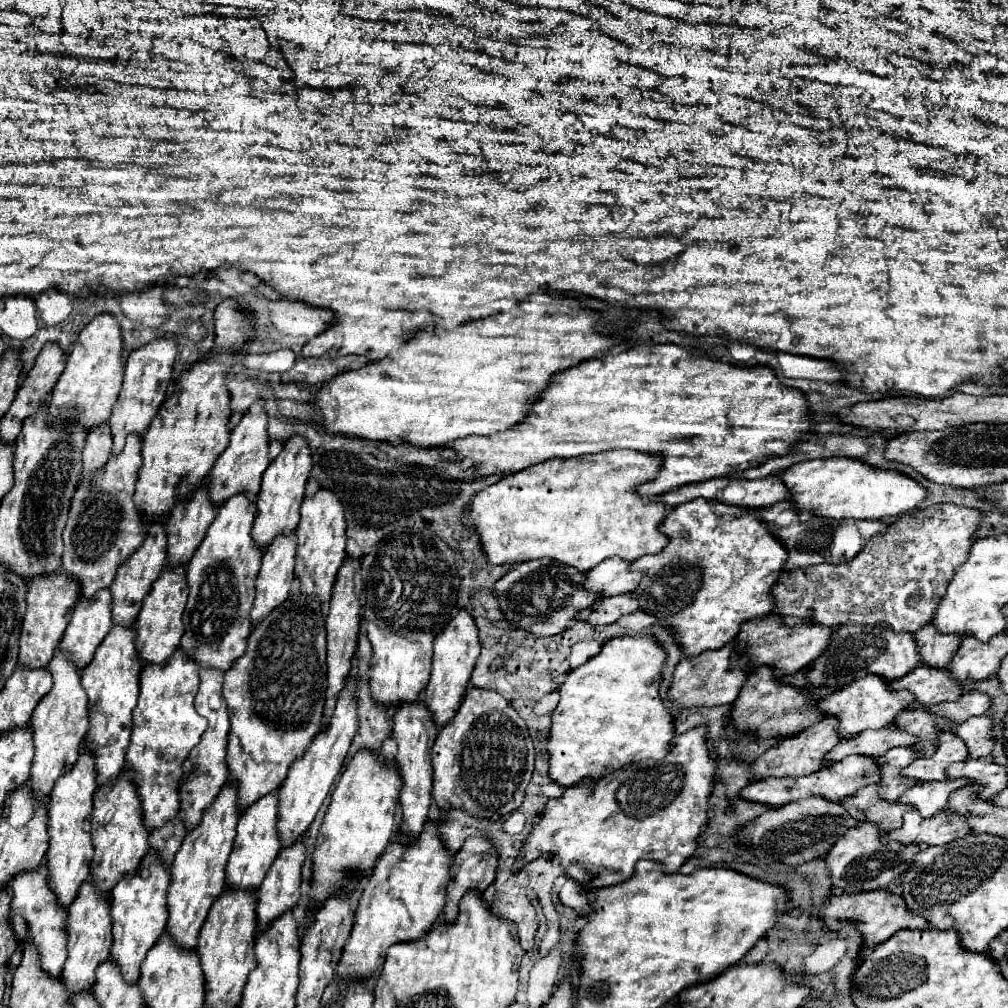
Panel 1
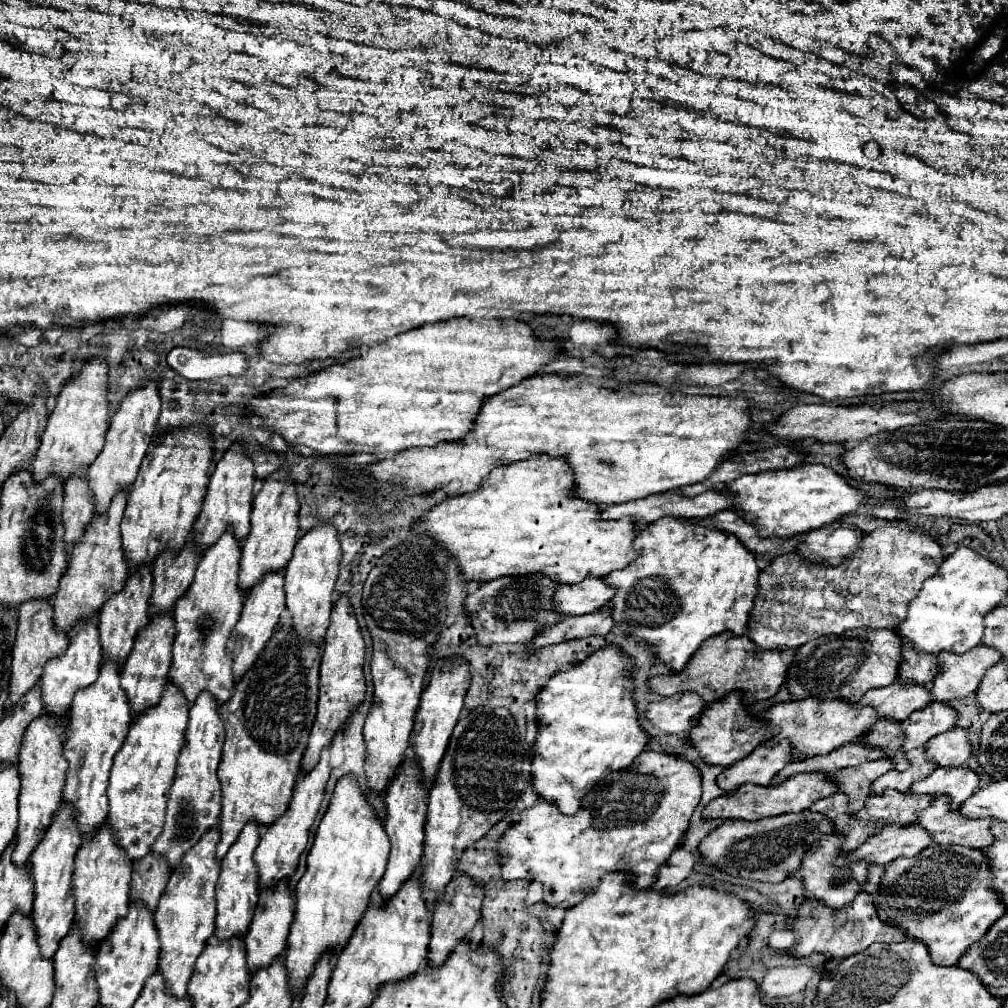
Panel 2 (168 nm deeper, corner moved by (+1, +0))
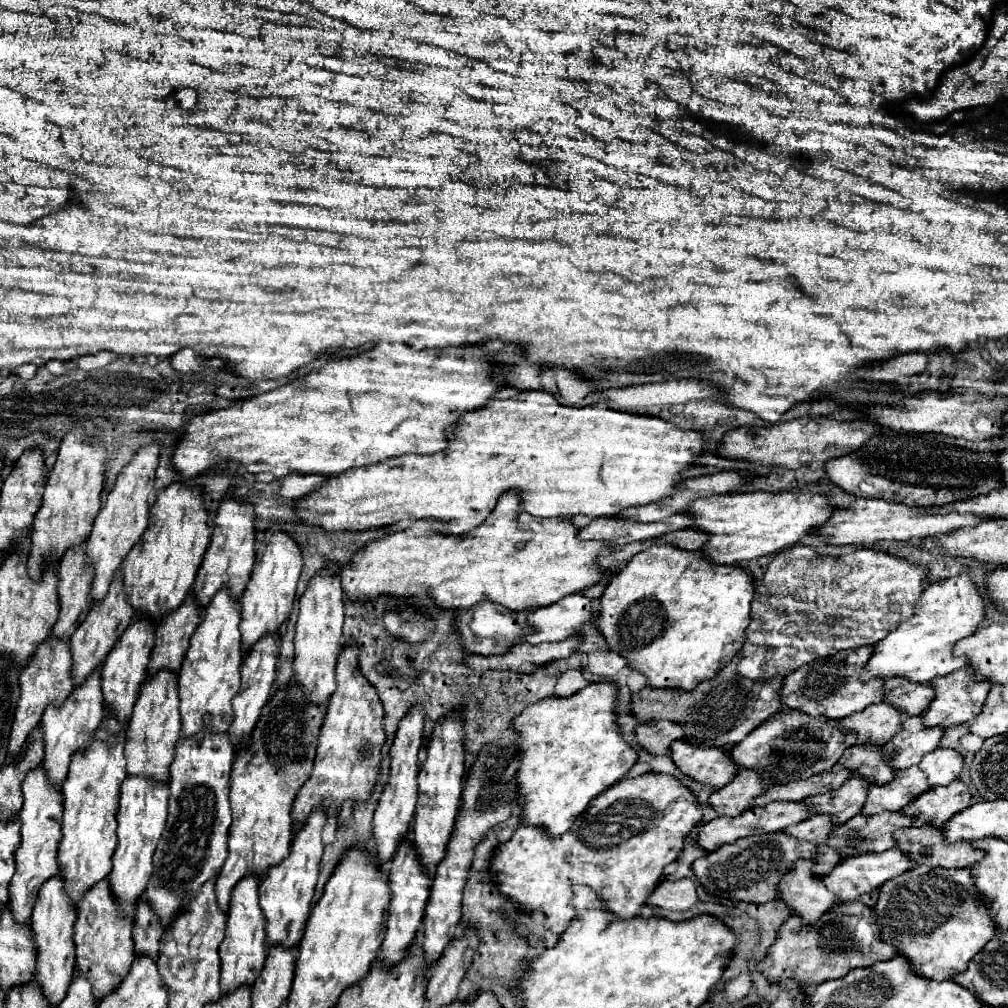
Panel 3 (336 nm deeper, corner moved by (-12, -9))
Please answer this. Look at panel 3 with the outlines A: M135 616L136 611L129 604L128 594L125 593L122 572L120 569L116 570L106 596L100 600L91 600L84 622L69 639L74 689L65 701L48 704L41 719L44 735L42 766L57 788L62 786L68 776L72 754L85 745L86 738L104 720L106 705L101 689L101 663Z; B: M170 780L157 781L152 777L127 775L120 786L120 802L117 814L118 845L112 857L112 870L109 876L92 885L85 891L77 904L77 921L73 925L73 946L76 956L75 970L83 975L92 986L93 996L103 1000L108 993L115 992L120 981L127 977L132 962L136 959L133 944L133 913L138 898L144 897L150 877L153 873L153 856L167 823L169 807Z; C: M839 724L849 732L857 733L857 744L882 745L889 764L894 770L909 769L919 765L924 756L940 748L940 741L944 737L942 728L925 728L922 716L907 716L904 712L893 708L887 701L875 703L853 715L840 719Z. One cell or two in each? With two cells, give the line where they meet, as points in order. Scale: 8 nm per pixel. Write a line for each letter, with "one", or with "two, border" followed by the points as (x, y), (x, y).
A: two, border (100, 666), (94, 668), (75, 685)
B: two, border (109, 876), (111, 891), (118, 899), (120, 908), (132, 918)
C: two, border (906, 715), (901, 722), (899, 731), (882, 745)

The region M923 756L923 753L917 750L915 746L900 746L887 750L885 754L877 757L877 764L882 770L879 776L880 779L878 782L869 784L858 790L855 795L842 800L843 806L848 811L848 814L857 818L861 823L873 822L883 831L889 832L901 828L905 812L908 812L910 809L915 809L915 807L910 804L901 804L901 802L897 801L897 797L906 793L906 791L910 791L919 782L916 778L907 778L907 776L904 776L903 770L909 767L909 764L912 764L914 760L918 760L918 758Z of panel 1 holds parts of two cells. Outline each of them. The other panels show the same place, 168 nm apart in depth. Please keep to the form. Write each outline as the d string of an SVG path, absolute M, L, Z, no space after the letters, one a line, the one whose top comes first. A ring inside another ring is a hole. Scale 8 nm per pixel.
M900 746L887 750L885 754L877 757L877 764L882 770L878 780L880 797L897 801L897 797L914 788L919 780L907 778L903 775L903 770L923 756L915 746Z
M878 782L858 790L855 795L842 800L842 803L848 814L859 822L873 822L880 830L887 832L901 828L905 812L915 809L910 804L880 797Z

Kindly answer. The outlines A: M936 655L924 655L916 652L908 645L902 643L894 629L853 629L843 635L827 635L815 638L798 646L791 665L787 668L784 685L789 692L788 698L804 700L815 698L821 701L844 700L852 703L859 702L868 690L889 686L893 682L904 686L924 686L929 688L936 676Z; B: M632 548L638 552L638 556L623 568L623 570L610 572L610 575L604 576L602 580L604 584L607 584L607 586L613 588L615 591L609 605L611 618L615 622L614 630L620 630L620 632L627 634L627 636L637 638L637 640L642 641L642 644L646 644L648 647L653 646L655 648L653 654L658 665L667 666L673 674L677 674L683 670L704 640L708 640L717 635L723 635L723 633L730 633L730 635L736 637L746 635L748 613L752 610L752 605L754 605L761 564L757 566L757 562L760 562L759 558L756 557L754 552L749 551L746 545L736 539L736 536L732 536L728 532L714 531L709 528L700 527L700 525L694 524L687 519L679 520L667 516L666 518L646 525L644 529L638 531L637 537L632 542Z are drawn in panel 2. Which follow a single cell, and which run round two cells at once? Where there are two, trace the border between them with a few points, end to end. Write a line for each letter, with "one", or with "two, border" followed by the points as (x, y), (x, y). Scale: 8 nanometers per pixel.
A: two, border (902, 643), (899, 649), (899, 662), (896, 665), (895, 679), (897, 681)
B: one

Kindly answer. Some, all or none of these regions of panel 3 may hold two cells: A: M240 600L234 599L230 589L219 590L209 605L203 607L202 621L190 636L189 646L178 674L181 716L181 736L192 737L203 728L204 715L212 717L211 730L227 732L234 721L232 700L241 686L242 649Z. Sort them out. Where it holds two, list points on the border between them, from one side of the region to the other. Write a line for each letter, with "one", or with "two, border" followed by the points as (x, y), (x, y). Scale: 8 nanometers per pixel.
A: one

